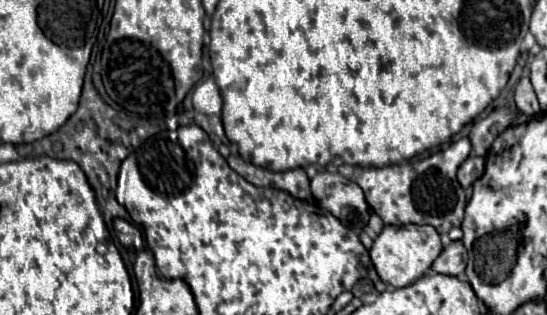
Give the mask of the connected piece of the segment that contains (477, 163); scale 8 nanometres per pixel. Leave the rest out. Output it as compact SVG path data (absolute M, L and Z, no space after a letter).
M468 156L464 164L458 168L458 182L468 188L472 182L476 182L484 174L484 156Z

